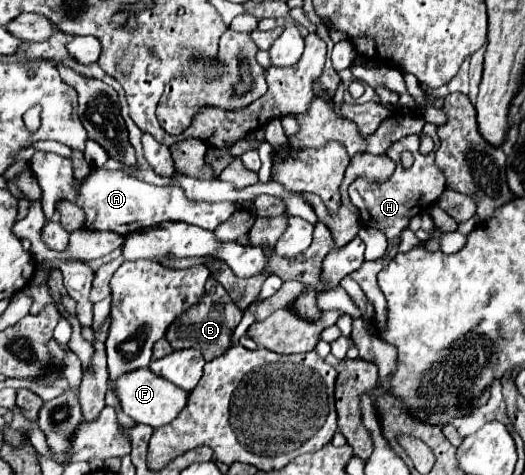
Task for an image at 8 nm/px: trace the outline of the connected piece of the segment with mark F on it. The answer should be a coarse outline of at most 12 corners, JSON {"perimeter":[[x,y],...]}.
{"perimeter":[[148,368],[114,380],[122,410],[152,428],[186,406],[188,392]]}

